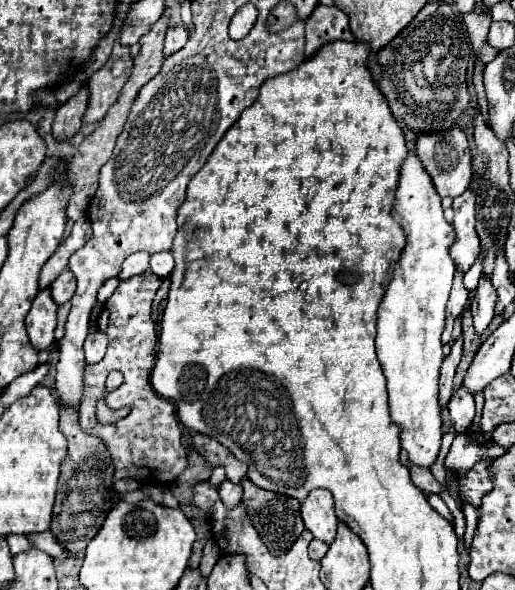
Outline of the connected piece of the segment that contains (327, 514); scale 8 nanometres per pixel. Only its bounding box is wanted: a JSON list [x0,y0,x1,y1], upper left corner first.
[302,490,338,544]

